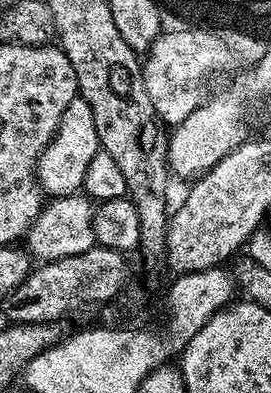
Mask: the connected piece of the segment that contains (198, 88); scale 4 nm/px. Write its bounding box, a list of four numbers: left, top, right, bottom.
[142,29,232,128]

